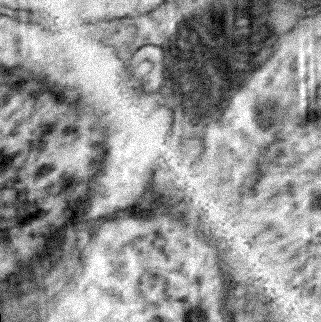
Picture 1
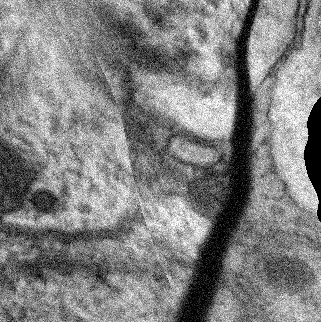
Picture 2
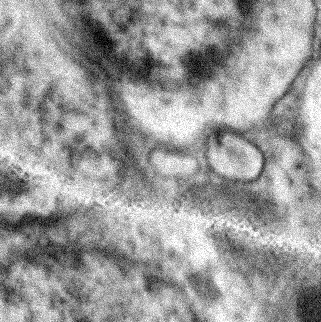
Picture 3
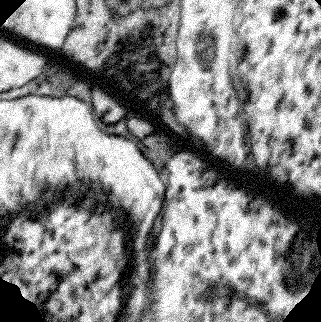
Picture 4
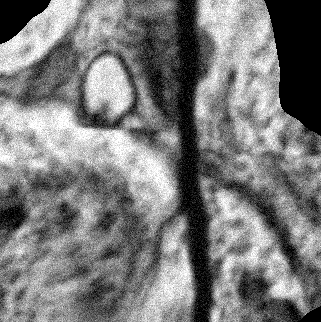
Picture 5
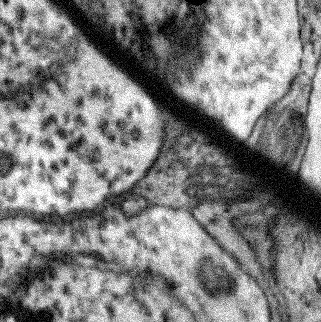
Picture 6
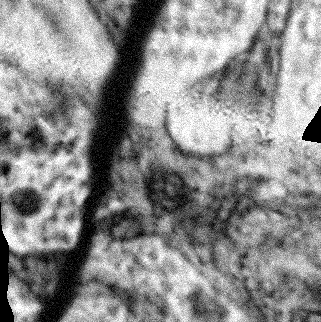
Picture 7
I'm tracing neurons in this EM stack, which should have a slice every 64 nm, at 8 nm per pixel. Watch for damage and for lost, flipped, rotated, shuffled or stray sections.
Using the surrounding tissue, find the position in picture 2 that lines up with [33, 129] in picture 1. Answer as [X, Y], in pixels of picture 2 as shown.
[233, 24]

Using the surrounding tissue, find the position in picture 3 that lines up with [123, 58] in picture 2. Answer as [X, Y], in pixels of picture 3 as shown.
[100, 72]

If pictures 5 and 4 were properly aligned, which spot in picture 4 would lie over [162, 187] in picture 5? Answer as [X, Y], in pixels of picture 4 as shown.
[138, 188]

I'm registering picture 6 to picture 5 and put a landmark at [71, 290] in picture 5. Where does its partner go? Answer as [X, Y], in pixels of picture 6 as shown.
[113, 22]

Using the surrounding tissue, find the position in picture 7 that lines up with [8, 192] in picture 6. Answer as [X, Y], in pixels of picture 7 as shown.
[39, 232]

